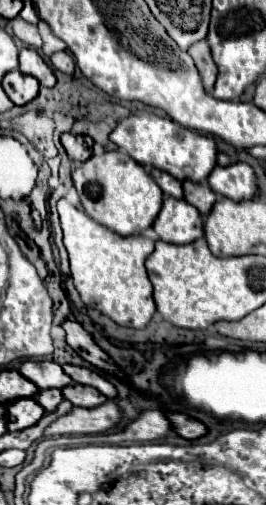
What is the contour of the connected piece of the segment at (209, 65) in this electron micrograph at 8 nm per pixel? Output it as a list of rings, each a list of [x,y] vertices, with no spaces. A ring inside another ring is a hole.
[[[200,40],[188,48],[188,54],[194,58],[198,74],[202,78],[202,86],[210,94],[210,90],[214,88],[214,78],[216,78],[216,64],[210,56],[210,48],[206,46],[204,40]]]

